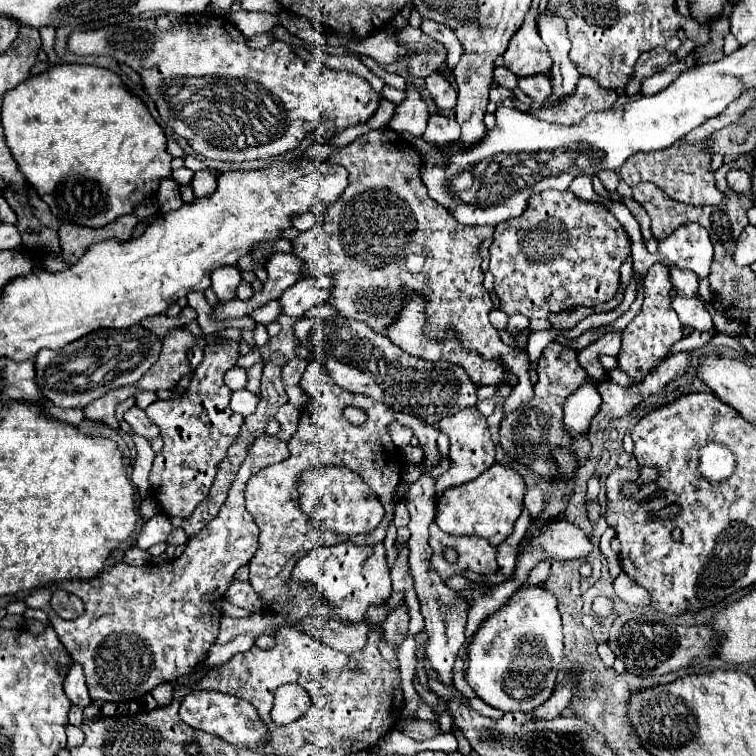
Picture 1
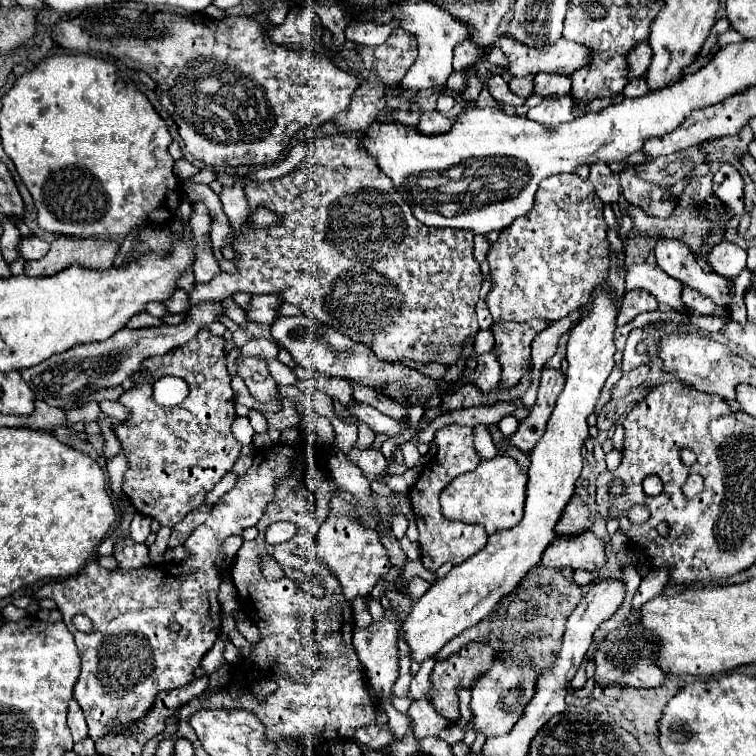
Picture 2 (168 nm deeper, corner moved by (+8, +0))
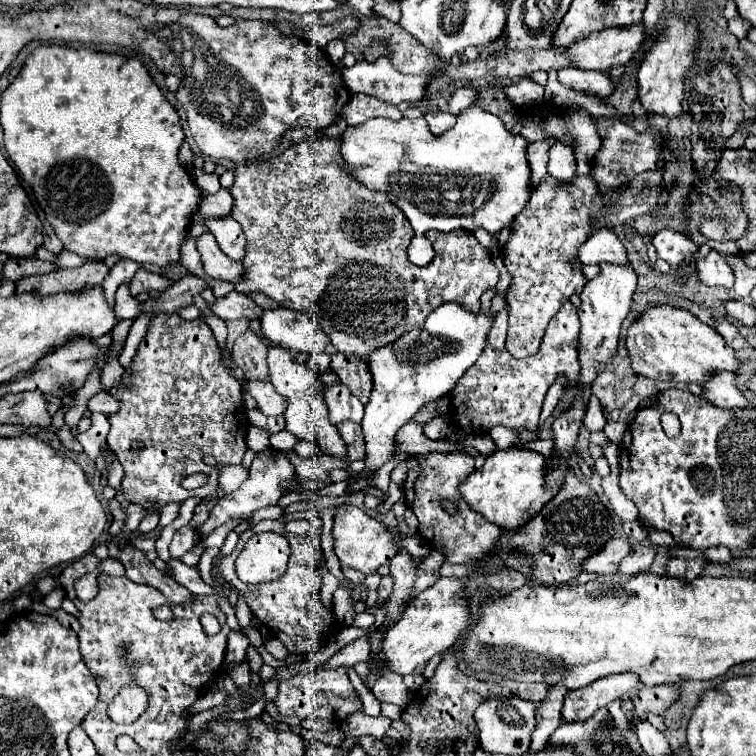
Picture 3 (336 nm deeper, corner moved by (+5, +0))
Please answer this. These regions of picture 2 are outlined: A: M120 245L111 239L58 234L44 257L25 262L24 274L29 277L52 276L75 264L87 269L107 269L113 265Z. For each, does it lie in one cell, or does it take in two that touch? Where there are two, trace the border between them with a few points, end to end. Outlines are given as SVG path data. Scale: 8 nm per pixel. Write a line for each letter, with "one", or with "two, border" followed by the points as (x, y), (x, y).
A: one

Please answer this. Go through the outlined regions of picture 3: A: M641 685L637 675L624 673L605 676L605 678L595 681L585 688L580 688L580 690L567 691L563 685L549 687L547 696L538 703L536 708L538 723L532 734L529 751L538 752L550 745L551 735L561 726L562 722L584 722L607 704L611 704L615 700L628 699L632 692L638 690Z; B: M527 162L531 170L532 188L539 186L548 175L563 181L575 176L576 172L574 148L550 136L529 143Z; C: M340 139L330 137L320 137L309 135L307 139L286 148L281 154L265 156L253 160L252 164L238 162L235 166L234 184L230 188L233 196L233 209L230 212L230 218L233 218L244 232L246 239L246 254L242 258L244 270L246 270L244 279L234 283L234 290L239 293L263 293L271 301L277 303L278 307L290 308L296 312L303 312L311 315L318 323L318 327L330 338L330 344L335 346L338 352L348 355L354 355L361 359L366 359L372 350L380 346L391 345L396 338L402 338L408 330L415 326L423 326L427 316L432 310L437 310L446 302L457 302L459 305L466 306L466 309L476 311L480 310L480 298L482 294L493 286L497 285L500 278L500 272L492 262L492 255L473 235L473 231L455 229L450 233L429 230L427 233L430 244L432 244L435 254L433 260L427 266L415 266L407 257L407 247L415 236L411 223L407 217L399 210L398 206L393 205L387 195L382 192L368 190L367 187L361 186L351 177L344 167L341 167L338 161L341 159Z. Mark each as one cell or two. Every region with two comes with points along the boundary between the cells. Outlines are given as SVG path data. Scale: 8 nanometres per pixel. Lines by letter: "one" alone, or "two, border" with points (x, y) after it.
A: two, border (568, 691), (564, 695), (560, 708), (560, 718), (562, 721)
B: two, border (555, 140), (547, 151), (548, 174)
C: one

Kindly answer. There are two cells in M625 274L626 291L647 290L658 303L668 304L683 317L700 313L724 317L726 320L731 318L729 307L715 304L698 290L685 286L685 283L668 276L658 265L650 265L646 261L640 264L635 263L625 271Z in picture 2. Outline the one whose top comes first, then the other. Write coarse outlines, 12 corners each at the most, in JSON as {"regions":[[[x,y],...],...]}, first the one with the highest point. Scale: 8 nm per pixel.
{"regions":[[[635,263],[625,271],[626,291],[647,290],[683,317],[685,283],[658,265]],[[689,286],[681,298],[693,313],[731,318],[727,306],[719,306]]]}

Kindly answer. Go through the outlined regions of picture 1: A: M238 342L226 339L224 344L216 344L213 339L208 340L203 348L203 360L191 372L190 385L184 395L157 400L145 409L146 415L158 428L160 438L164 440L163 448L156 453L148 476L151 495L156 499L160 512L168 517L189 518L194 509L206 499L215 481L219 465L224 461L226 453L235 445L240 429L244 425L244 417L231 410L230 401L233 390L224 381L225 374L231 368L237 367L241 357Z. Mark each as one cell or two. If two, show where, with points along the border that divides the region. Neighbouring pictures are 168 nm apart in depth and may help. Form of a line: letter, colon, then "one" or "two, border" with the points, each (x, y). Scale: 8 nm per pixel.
A: one

